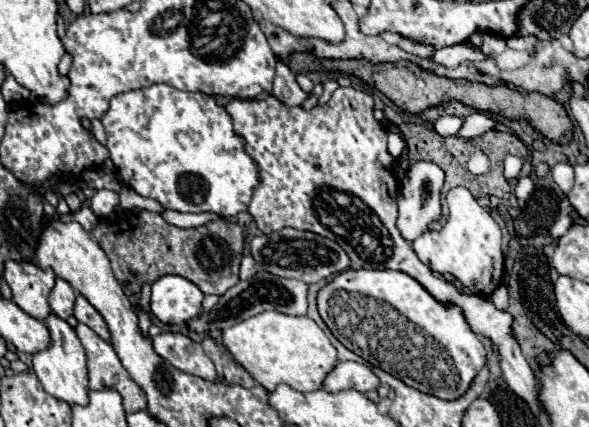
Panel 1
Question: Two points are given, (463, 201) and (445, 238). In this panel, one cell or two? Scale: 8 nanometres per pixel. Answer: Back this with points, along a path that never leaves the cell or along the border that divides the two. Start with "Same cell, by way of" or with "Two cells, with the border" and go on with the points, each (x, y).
Same cell, by way of (463, 221)

